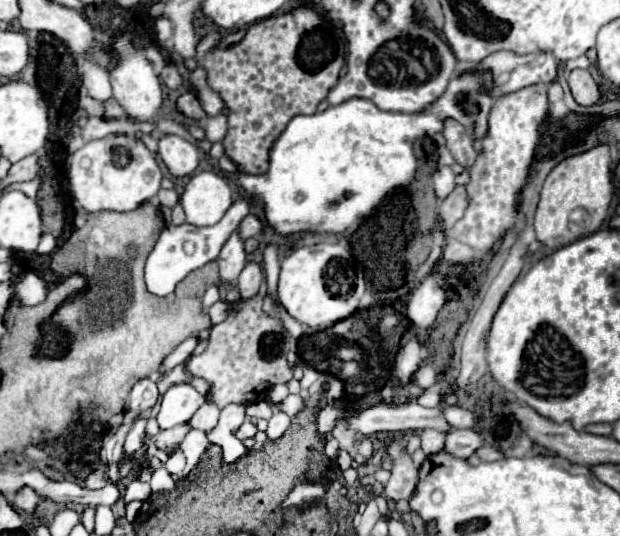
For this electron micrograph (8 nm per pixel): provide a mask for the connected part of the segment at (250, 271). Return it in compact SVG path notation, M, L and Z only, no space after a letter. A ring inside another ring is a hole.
M248 262L246 268L242 270L242 274L238 276L238 292L240 292L240 298L246 300L246 298L254 298L258 294L258 288L262 284L262 268L256 264L256 262Z

